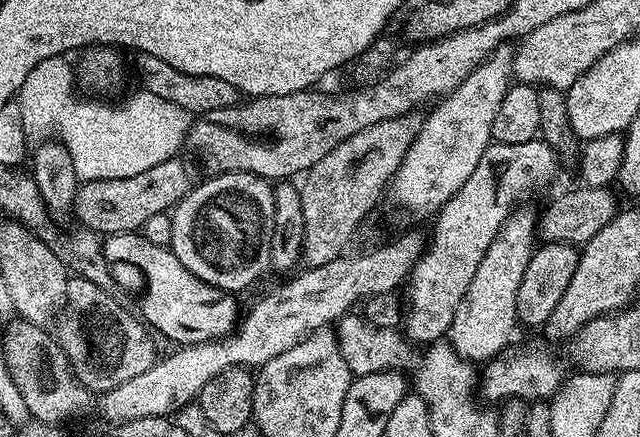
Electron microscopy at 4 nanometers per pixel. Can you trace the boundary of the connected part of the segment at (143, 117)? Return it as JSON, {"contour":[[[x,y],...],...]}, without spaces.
{"contour":[[[51,56],[43,59],[31,69],[23,81],[17,96],[17,104],[22,116],[23,131],[26,142],[33,147],[49,140],[56,140],[65,145],[71,161],[75,166],[78,180],[102,181],[103,179],[123,179],[139,175],[159,163],[169,161],[182,151],[181,144],[186,144],[191,133],[191,114],[175,103],[159,99],[159,95],[139,89],[118,105],[99,99],[79,97],[75,87],[75,75],[66,56]]]}

